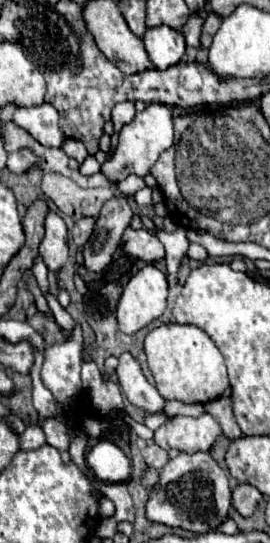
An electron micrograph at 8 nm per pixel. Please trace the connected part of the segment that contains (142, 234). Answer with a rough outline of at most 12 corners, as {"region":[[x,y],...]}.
{"region":[[128,227],[122,247],[146,263],[164,259],[162,243],[148,229]]}

